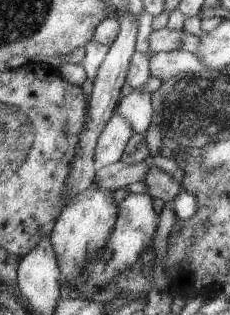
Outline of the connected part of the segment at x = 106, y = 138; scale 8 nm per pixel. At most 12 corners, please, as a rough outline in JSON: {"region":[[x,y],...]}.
{"region":[[114,114],[95,147],[95,167],[120,161],[132,126]]}

